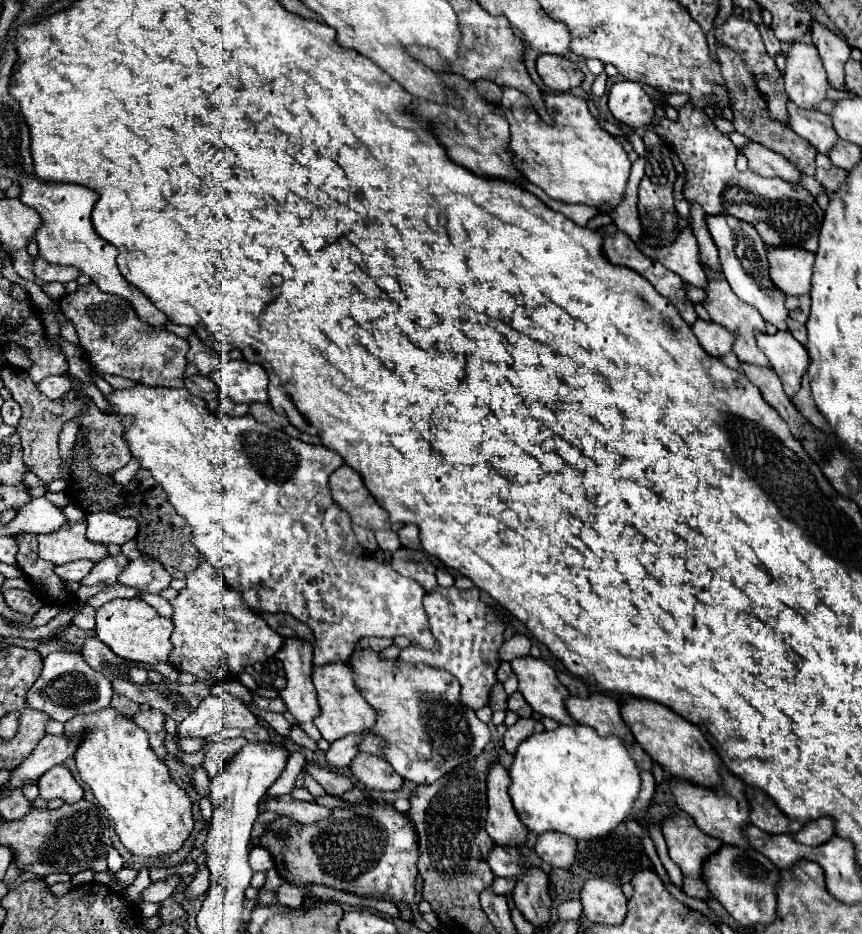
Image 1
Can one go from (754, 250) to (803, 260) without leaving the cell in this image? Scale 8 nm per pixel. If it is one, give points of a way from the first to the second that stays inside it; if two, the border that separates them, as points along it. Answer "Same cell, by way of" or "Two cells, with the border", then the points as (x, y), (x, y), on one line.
Two cells, with the border (765, 246), (765, 256), (769, 265), (769, 278), (772, 280), (773, 286), (787, 296)

